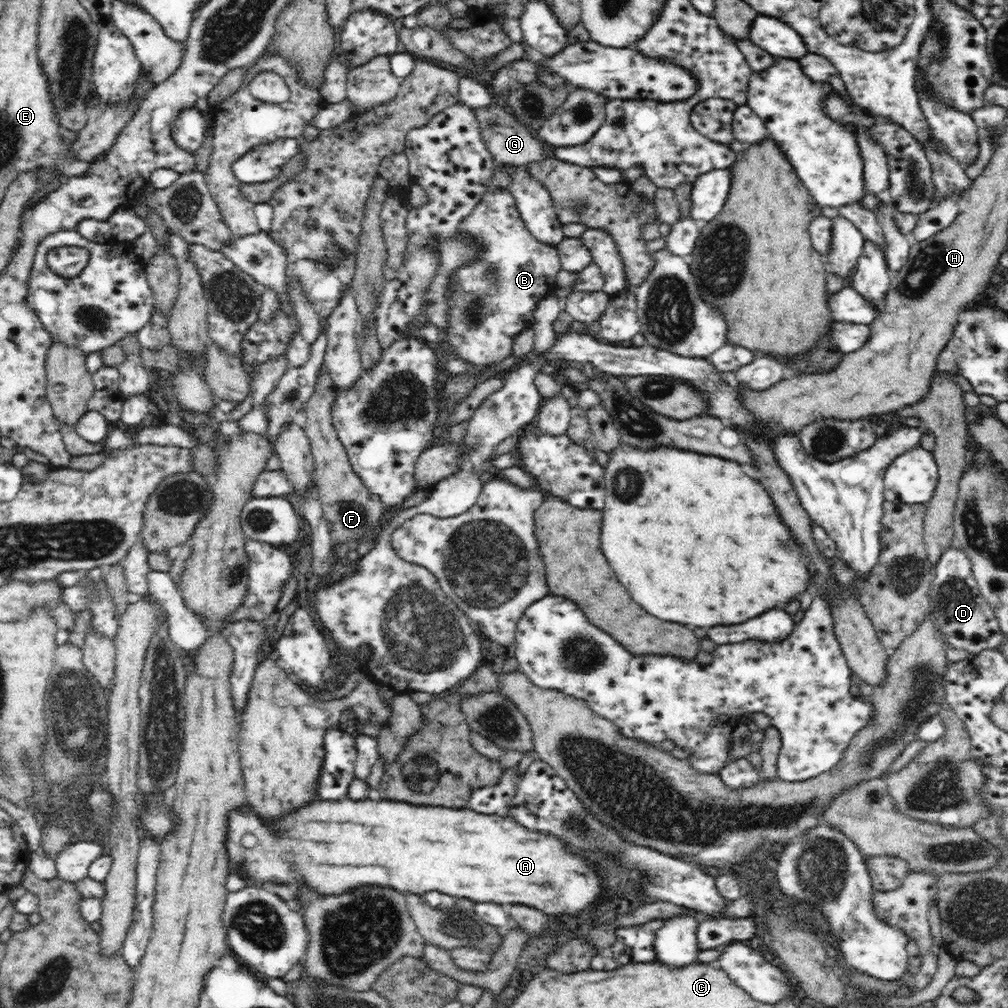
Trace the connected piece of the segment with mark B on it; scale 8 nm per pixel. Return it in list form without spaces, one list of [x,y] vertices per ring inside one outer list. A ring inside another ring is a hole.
[[[496,187],[483,194],[483,200],[477,204],[469,216],[466,216],[458,226],[460,232],[477,238],[483,248],[483,258],[474,265],[469,265],[457,273],[454,280],[454,298],[458,308],[452,310],[452,328],[448,334],[448,342],[466,358],[466,362],[492,366],[504,363],[514,346],[514,337],[522,330],[530,329],[534,322],[533,313],[538,304],[555,289],[555,279],[561,272],[561,261],[556,245],[538,241],[527,228],[520,216],[514,197],[509,189]]]

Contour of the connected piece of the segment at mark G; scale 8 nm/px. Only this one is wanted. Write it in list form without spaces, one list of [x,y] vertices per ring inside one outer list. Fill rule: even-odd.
[[[495,105],[494,108],[476,108],[474,111],[476,111],[476,119],[480,121],[480,128],[486,139],[488,151],[494,155],[499,164],[527,166],[534,162],[544,162],[550,156],[538,135],[529,126],[520,123],[512,112],[506,113],[498,105]]]

